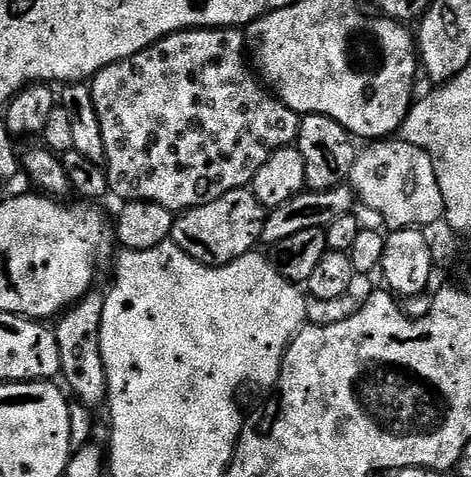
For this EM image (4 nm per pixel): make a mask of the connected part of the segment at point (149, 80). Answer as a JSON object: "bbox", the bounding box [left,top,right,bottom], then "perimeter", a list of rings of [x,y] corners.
{"bbox":[89,27,299,214],"perimeter":[[[237,27],[203,28],[165,36],[164,39],[156,41],[140,54],[101,68],[89,81],[89,85],[92,102],[96,106],[96,118],[100,122],[100,134],[104,134],[104,154],[106,155],[104,167],[110,183],[110,192],[118,195],[119,201],[122,202],[132,200],[156,202],[156,206],[164,206],[169,212],[175,214],[187,212],[189,208],[196,206],[204,206],[208,202],[216,202],[216,198],[220,198],[232,190],[253,185],[255,174],[260,170],[260,166],[264,166],[270,153],[281,148],[291,147],[298,139],[299,113],[292,111],[287,104],[283,104],[277,96],[267,91],[256,79],[255,73],[248,67],[248,60],[244,55],[243,33]]]}

